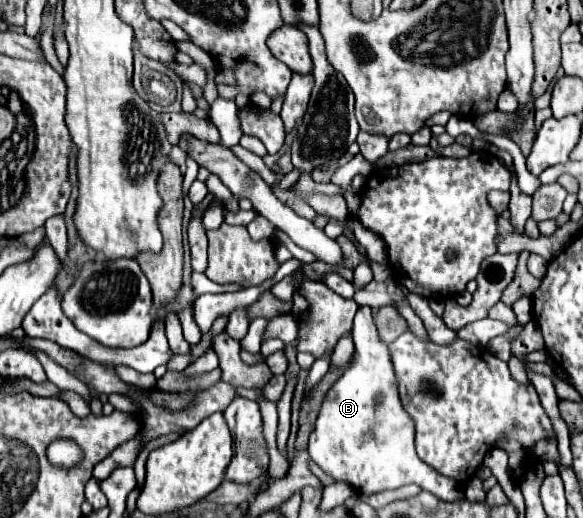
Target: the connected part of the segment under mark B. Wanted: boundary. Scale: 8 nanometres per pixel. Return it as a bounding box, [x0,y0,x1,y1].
[309,307,465,501]

